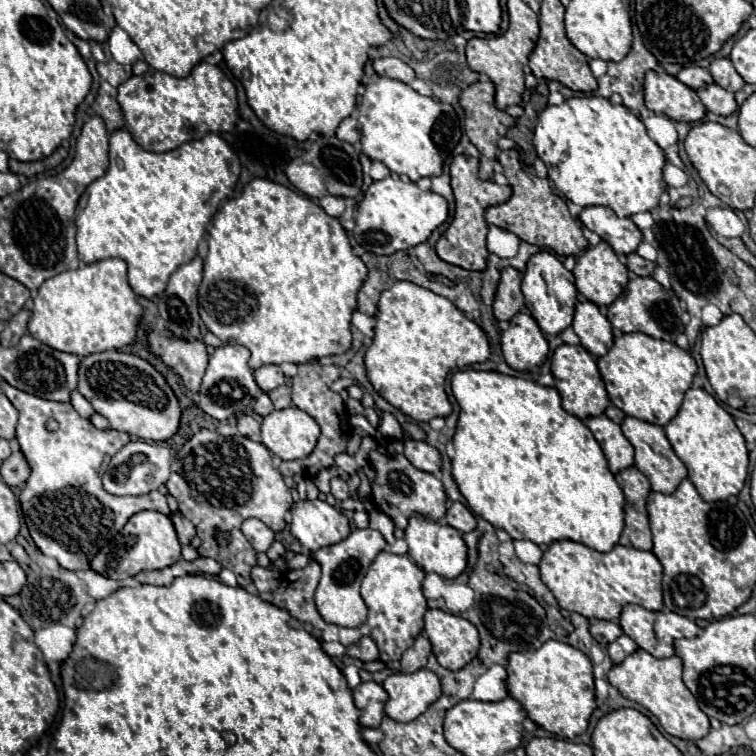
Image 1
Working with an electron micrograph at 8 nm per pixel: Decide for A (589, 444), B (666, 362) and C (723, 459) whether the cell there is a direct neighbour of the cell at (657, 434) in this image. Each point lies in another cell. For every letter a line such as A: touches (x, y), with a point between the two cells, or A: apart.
A: apart
B: touches (646, 421)
C: touches (675, 452)

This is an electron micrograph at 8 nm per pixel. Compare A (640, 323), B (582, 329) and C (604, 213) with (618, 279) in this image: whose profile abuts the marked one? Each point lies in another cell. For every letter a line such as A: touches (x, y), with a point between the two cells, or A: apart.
A: touches (620, 294)
B: touches (596, 304)
C: touches (613, 250)

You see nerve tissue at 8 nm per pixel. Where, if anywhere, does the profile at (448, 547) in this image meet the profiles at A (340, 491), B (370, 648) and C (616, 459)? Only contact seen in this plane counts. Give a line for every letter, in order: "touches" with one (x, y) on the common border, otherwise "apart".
A: apart
B: apart
C: apart

